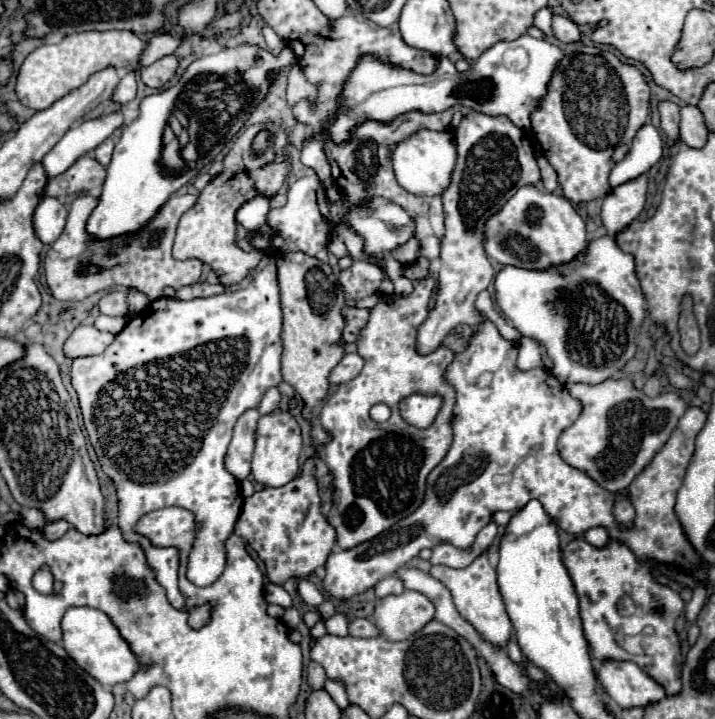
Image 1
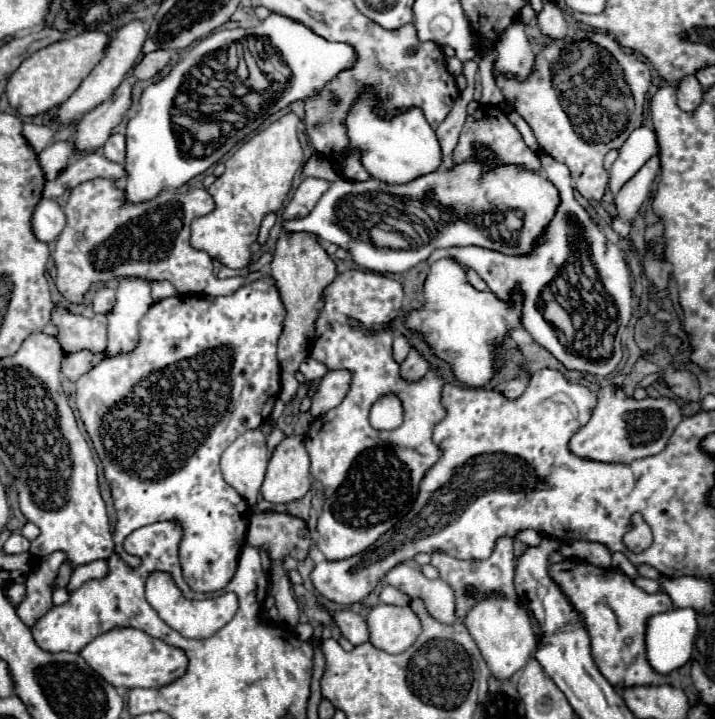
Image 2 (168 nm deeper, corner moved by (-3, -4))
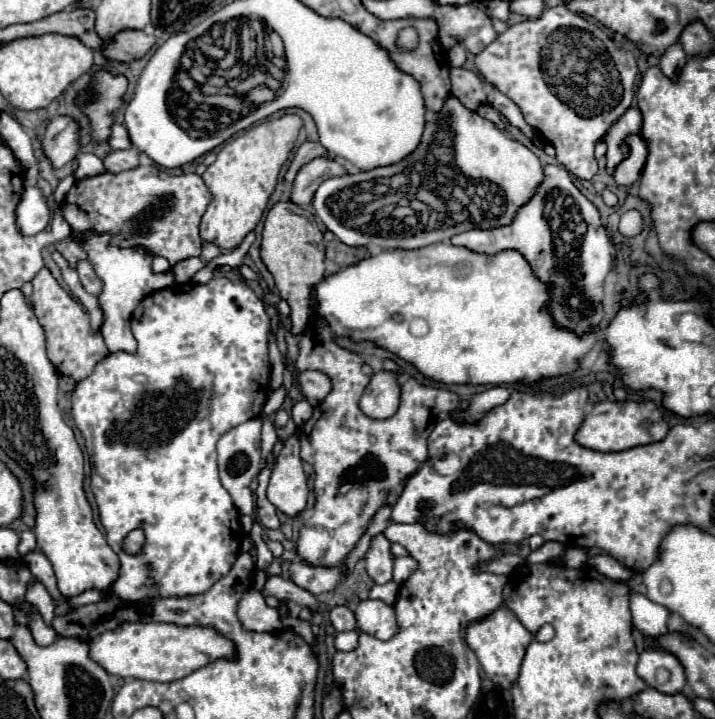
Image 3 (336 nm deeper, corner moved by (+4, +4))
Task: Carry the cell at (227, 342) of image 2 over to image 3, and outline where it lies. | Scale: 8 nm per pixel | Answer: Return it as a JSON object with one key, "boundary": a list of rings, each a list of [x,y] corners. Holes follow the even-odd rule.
{"boundary":[[[224,276],[214,278],[208,284],[186,282],[186,284],[174,284],[174,286],[176,288],[172,288],[172,290],[158,290],[158,292],[150,294],[134,310],[132,332],[138,340],[138,352],[134,356],[126,354],[126,352],[108,354],[106,358],[102,358],[94,366],[92,374],[88,378],[80,380],[76,384],[76,388],[72,390],[72,418],[85,440],[86,449],[91,453],[91,489],[94,490],[94,496],[98,502],[100,520],[104,522],[104,528],[106,528],[106,540],[108,540],[110,548],[120,558],[120,576],[114,582],[114,594],[126,602],[132,602],[132,604],[140,604],[152,596],[202,594],[216,580],[226,576],[228,570],[232,568],[232,564],[238,556],[238,550],[240,550],[240,542],[242,542],[242,526],[238,520],[240,514],[238,514],[228,490],[224,490],[224,486],[218,478],[216,442],[222,434],[232,430],[236,424],[242,424],[250,418],[260,416],[264,402],[266,402],[266,396],[268,396],[268,382],[270,382],[270,360],[268,360],[270,320],[266,316],[264,302],[254,294],[254,290],[244,280],[234,284],[232,280],[228,280]],[[138,526],[144,530],[144,534],[148,538],[148,546],[144,546],[142,554],[136,554],[136,556],[124,554],[120,548],[120,542],[130,530],[134,530]]]}

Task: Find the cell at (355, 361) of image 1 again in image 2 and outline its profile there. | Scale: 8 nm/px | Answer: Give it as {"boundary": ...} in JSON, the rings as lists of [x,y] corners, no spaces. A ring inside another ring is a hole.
{"boundary":[[[347,370],[327,372],[313,394],[311,416],[319,418],[319,414],[325,414],[327,410],[339,406],[339,402],[345,398],[349,390],[349,380],[351,380],[351,374],[347,374]]]}

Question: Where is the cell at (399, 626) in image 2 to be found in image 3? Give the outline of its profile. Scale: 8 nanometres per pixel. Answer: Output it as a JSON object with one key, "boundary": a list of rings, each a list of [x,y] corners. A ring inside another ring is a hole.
{"boundary":[[[362,600],[354,614],[358,620],[358,628],[378,640],[388,640],[400,632],[394,608],[380,600]]]}

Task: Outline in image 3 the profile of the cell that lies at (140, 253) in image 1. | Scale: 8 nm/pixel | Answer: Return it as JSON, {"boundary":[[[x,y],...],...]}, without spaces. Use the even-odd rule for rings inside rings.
{"boundary":[[[142,160],[140,166],[136,166],[136,170],[124,170],[120,174],[104,172],[98,176],[78,180],[68,190],[64,204],[60,206],[60,214],[70,224],[72,240],[80,242],[84,240],[88,232],[110,234],[110,242],[108,242],[110,246],[142,248],[152,256],[162,256],[170,262],[170,272],[172,272],[178,262],[202,254],[202,240],[198,236],[198,224],[210,200],[212,200],[212,194],[198,174],[168,176],[166,172],[160,172],[156,166],[150,166]]]}

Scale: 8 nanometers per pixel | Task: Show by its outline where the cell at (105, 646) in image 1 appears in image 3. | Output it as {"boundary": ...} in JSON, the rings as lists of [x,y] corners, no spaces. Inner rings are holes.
{"boundary":[[[122,622],[114,630],[98,634],[90,640],[90,658],[100,664],[108,674],[118,678],[138,678],[154,682],[172,682],[188,676],[190,672],[218,660],[234,656],[234,644],[220,636],[214,628],[200,626],[174,626],[162,622]]]}

